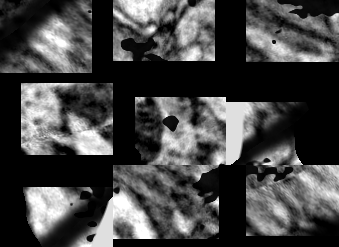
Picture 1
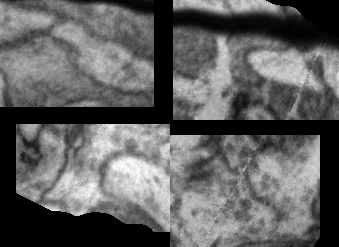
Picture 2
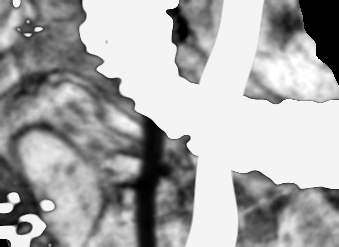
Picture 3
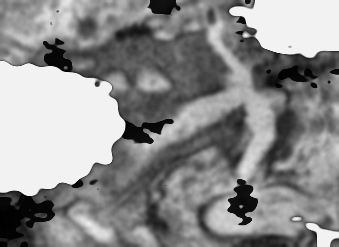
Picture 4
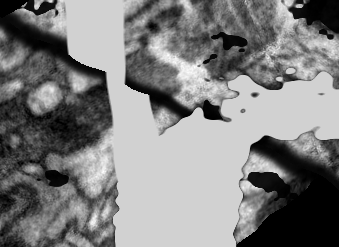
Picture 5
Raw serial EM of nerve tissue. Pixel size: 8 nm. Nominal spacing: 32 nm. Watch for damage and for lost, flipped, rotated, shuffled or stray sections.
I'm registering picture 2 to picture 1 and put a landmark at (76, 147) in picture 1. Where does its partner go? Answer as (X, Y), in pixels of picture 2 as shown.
(300, 57)

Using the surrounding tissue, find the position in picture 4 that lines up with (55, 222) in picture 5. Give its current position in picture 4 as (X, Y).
(60, 196)

